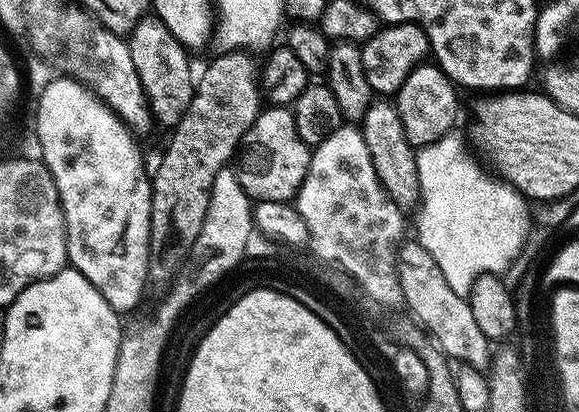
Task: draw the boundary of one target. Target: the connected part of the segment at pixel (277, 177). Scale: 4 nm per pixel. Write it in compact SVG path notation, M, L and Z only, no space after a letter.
M266 107L252 123L250 130L241 139L236 153L236 172L244 191L255 202L293 202L298 188L304 183L310 166L311 146L300 139L296 131L296 119L286 107Z

